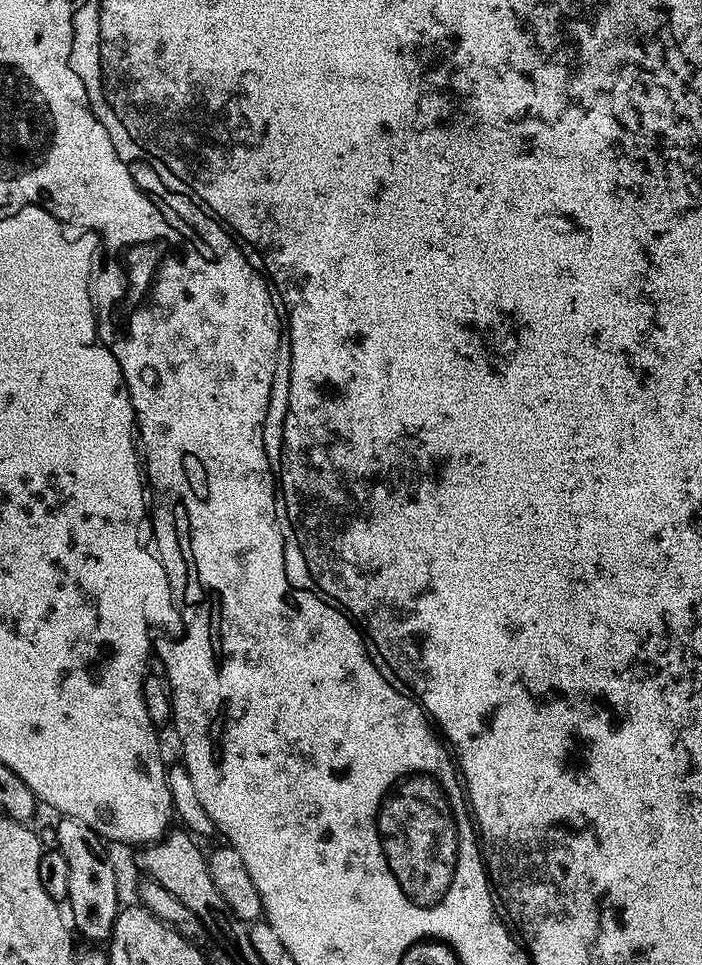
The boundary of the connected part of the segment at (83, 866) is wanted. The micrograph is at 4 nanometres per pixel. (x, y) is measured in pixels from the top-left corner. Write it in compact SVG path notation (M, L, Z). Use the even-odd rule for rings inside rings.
M67 818L59 822L61 824L58 850L66 858L66 866L70 866L70 894L67 903L72 904L71 923L75 931L80 931L86 939L107 941L122 911L116 868L108 861L108 852L104 849L105 841L97 832L90 830L90 826Z

